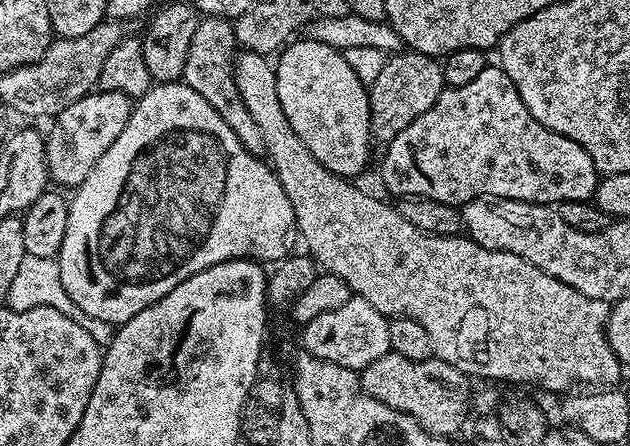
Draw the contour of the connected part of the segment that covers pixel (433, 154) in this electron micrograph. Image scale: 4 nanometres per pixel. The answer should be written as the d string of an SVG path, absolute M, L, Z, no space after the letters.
M487 64L472 84L443 89L436 104L432 104L424 116L416 116L416 120L385 147L383 154L386 155L382 158L382 182L392 193L440 200L440 204L459 208L477 198L507 198L539 204L588 202L593 199L600 181L592 156L588 156L576 140L544 128L544 124L524 108L516 86L497 64Z

